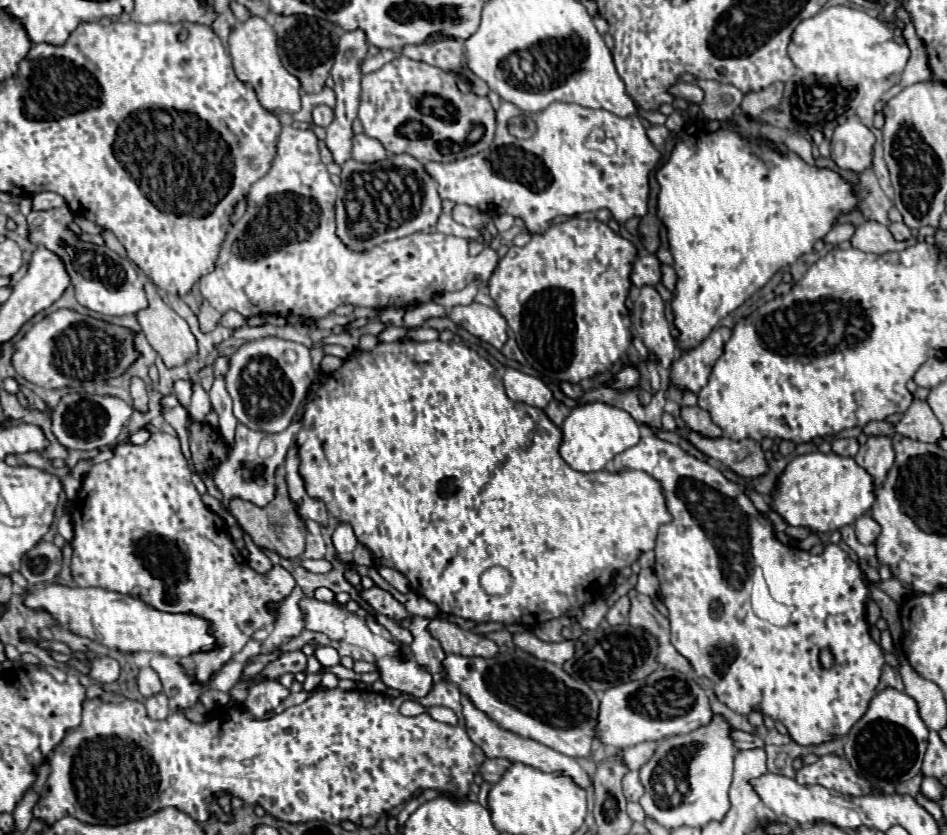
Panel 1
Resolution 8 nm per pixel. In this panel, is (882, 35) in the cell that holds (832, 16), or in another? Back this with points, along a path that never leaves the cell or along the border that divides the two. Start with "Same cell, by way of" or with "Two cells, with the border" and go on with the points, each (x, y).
Same cell, by way of (847, 33)

